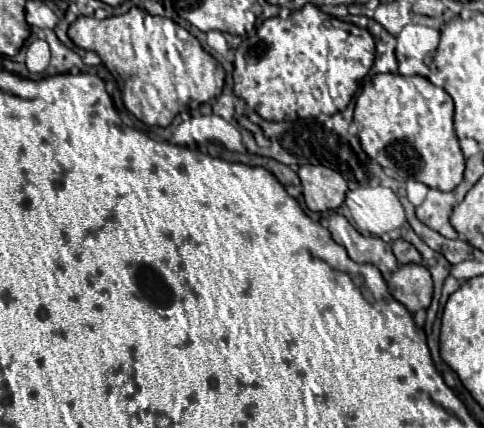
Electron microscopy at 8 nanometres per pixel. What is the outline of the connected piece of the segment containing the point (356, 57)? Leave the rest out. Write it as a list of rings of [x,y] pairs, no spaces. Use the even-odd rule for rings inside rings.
[[[307,3],[301,11],[291,13],[287,19],[281,17],[265,19],[257,29],[257,41],[251,43],[251,49],[247,49],[247,53],[243,53],[243,43],[235,49],[233,91],[267,121],[309,119],[317,117],[319,113],[333,115],[349,105],[361,79],[369,73],[373,59],[375,59],[375,41],[367,29],[331,17],[321,9],[317,9],[315,5]]]

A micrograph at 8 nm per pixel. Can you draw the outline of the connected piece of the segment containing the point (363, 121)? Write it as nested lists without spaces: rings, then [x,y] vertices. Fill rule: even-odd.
[[[399,73],[375,75],[369,83],[363,85],[363,91],[357,97],[353,121],[359,129],[357,135],[363,151],[371,159],[375,159],[383,169],[391,169],[397,179],[405,179],[405,181],[415,179],[439,191],[451,191],[463,181],[465,157],[461,153],[459,139],[453,129],[453,101],[443,89],[435,87],[429,79],[419,75],[407,79]]]

